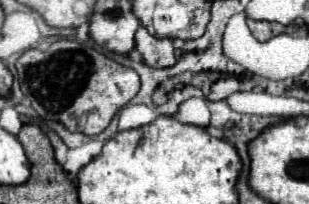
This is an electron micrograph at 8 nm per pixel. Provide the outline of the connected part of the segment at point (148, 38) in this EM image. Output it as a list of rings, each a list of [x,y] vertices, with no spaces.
[[[144,27],[136,31],[134,49],[142,55],[148,67],[170,67],[176,63],[176,51],[170,39],[152,37]]]

